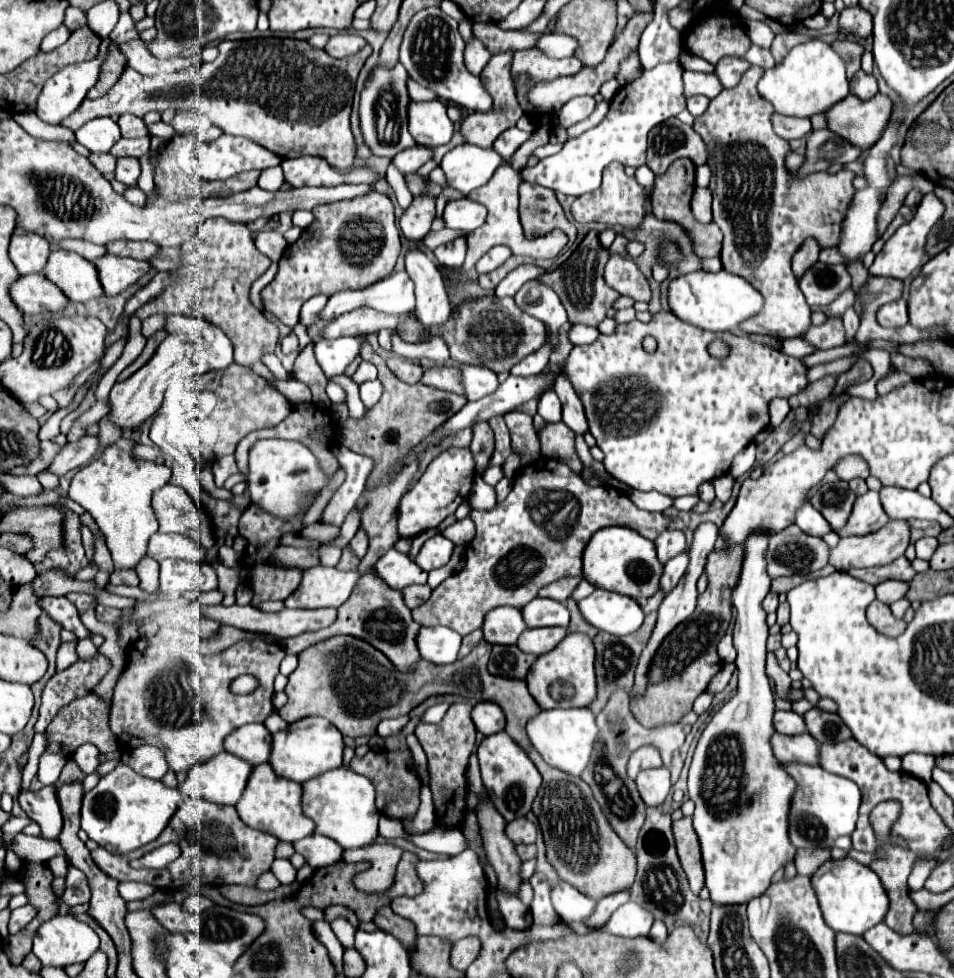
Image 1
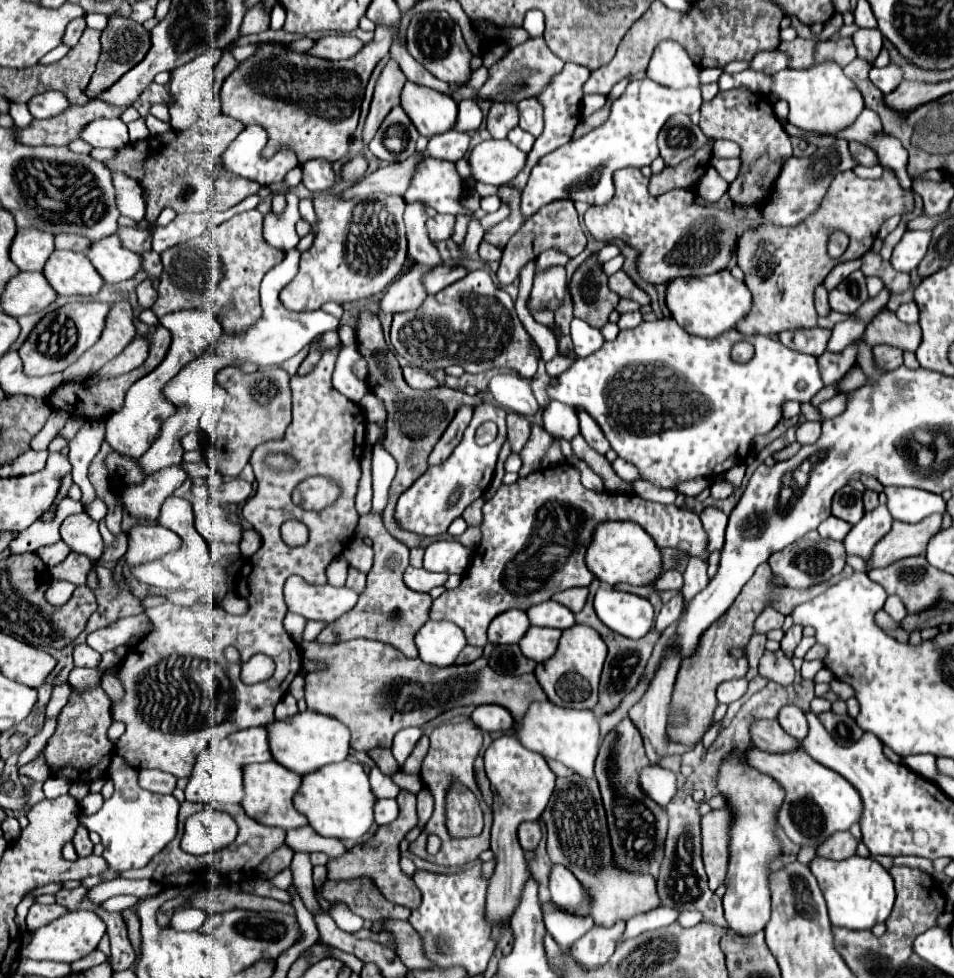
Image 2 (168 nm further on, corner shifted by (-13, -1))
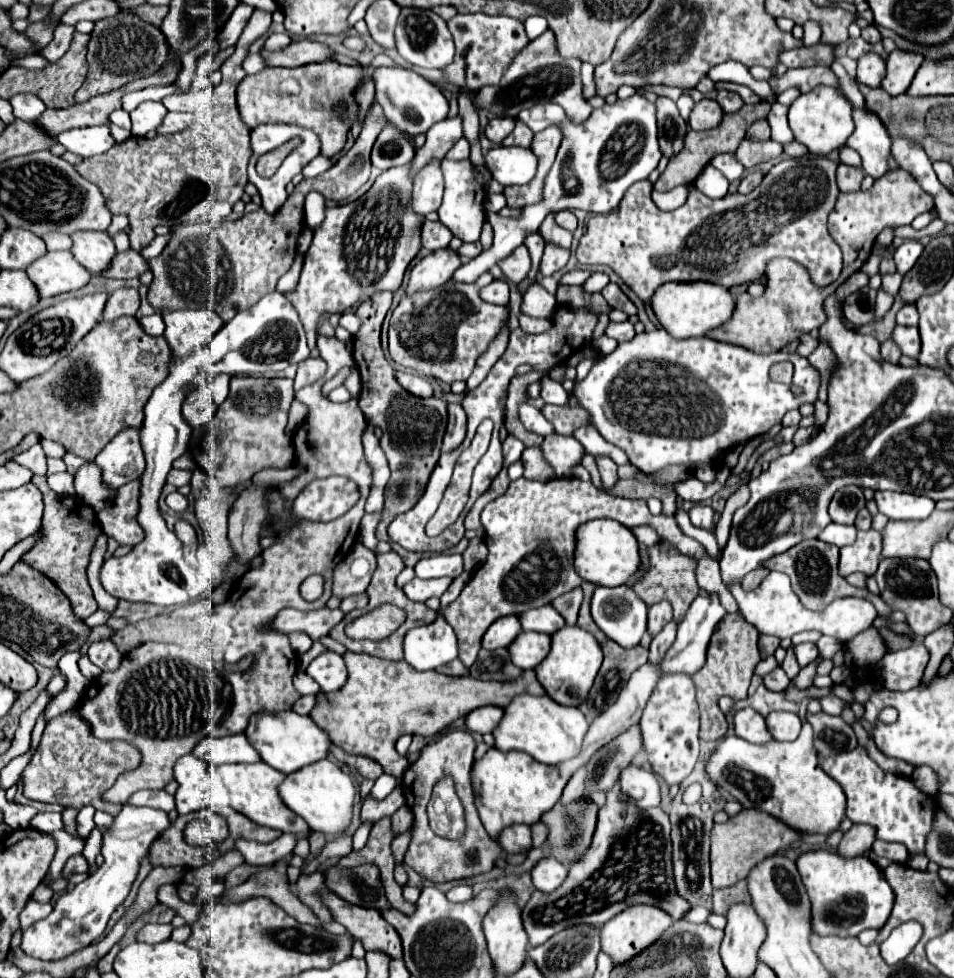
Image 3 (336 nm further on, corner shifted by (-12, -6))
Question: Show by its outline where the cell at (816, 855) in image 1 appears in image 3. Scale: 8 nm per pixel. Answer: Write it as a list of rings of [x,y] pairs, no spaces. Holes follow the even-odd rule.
[[[854,824],[842,838],[840,846],[838,846],[838,854],[846,856],[846,858],[854,858],[854,856],[862,856],[866,850],[872,848],[874,842],[874,830],[870,830],[870,826],[862,826],[862,824]]]

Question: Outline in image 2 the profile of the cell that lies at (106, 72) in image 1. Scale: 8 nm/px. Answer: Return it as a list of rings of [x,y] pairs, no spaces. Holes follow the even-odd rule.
[[[111,15],[109,25],[101,35],[101,45],[103,45],[103,51],[101,51],[101,57],[97,63],[97,71],[93,73],[91,83],[87,85],[87,91],[85,91],[87,97],[91,97],[91,99],[97,97],[99,93],[103,93],[103,89],[109,89],[111,85],[115,85],[115,81],[119,81],[129,69],[133,69],[145,57],[151,43],[149,43],[149,31],[145,31],[143,25],[139,25],[127,17],[121,17],[121,15]]]

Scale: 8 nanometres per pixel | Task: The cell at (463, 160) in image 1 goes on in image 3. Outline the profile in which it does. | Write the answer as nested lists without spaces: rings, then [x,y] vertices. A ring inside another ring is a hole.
[[[498,146],[486,154],[486,166],[492,176],[504,184],[528,184],[536,174],[536,156],[530,148]]]

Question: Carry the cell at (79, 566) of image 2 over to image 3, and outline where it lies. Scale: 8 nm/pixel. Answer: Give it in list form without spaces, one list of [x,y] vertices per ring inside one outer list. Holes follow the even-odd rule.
[[[32,476],[32,484],[42,490],[44,496],[44,522],[42,522],[42,540],[36,542],[28,552],[22,554],[22,562],[34,566],[42,574],[46,574],[72,602],[74,616],[78,620],[88,618],[98,610],[96,600],[92,596],[92,588],[86,578],[86,568],[90,564],[92,554],[92,540],[98,540],[102,534],[100,522],[96,518],[96,512],[78,496],[60,496],[52,492],[46,484],[46,476]],[[52,540],[58,540],[52,544]]]

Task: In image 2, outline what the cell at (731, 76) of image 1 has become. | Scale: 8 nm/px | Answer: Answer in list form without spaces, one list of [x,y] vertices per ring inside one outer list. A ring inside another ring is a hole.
[[[763,51],[763,53],[757,53],[753,59],[751,59],[751,69],[753,71],[761,71],[761,73],[767,73],[767,75],[773,75],[777,71],[783,71],[787,69],[787,55],[781,53],[781,51]]]

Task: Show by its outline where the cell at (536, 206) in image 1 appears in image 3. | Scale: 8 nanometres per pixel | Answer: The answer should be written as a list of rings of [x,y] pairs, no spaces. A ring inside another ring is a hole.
[[[562,210],[562,212],[558,212],[558,214],[556,214],[556,222],[558,222],[562,228],[570,230],[570,232],[576,230],[576,216],[574,216],[570,210]]]

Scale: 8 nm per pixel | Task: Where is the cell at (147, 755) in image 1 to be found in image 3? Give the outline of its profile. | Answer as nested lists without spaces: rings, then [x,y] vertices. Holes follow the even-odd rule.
[[[138,790],[128,798],[128,804],[132,806],[150,806],[156,810],[174,810],[174,796],[170,796],[164,790]]]

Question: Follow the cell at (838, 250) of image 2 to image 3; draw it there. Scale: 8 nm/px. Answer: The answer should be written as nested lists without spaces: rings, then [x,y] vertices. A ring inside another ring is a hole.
[[[806,154],[802,158],[782,160],[772,166],[762,184],[750,194],[726,194],[720,200],[706,198],[694,184],[688,186],[688,200],[672,210],[660,210],[650,198],[650,182],[642,180],[628,188],[620,206],[608,214],[596,214],[588,220],[586,234],[580,238],[576,258],[580,264],[606,264],[610,266],[642,300],[648,302],[658,286],[670,280],[704,280],[726,288],[748,286],[766,278],[766,262],[772,258],[790,258],[804,264],[816,286],[832,284],[842,270],[842,252],[830,238],[826,220],[838,198],[836,162],[820,156]]]

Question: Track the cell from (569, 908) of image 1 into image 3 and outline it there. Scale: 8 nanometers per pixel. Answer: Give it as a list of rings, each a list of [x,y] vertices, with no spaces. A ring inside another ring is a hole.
[[[552,856],[538,860],[536,866],[532,868],[532,884],[536,886],[536,890],[546,894],[556,890],[564,882],[564,878],[566,878],[566,866]]]

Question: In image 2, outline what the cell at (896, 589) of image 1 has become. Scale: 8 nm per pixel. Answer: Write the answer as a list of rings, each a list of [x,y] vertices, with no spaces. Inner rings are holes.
[[[889,595],[889,597],[887,597],[883,609],[885,609],[895,621],[903,621],[903,617],[907,615],[907,609],[905,609],[903,601],[899,601],[899,597],[895,597],[895,595]]]

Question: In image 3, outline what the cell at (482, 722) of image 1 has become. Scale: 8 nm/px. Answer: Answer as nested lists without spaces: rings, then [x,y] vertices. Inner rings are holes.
[[[482,706],[482,708],[476,708],[472,710],[468,716],[466,716],[466,728],[470,732],[478,732],[478,734],[488,734],[492,732],[498,722],[502,720],[504,716],[504,710],[502,708],[496,708],[496,706]]]

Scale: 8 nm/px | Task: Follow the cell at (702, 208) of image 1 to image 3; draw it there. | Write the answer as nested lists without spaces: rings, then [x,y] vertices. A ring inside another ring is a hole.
[[[710,164],[702,170],[702,174],[696,178],[694,184],[708,198],[722,198],[728,192],[728,180],[720,170],[714,170],[714,166]]]

